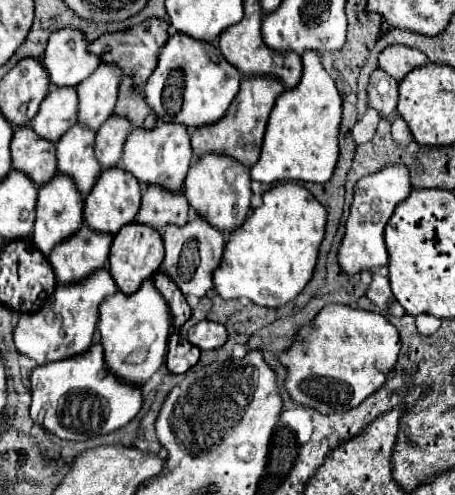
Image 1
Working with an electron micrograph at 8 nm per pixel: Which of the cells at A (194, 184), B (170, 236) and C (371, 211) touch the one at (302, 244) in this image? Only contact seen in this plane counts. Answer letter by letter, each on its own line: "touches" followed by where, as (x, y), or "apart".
A: touches (242, 223)
B: touches (217, 266)
C: apart

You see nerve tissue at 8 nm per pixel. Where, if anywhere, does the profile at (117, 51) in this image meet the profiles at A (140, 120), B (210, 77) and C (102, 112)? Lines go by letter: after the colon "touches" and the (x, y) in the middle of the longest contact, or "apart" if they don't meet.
A: touches (132, 81)
B: touches (157, 63)
C: touches (114, 64)

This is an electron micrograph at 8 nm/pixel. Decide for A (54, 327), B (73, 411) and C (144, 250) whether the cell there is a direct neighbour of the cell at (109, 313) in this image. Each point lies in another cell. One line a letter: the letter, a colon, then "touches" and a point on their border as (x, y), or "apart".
A: touches (98, 310)
B: touches (112, 371)
C: touches (136, 289)

